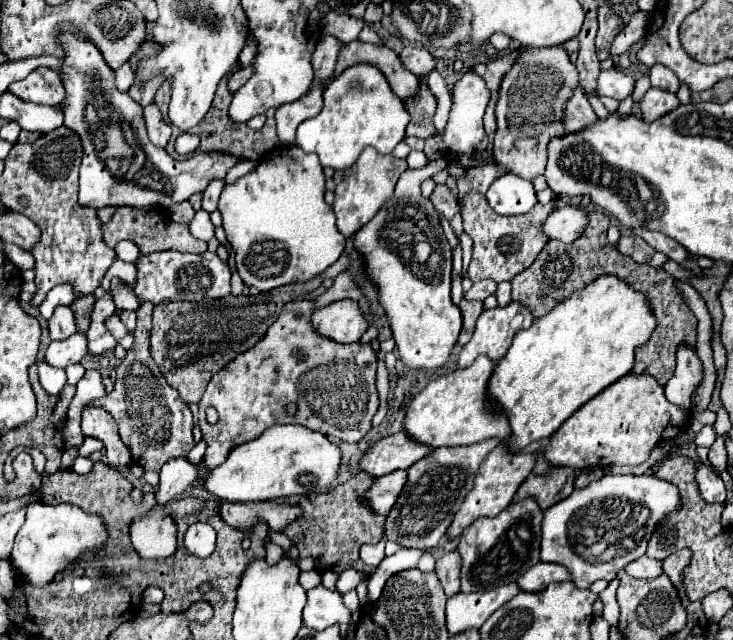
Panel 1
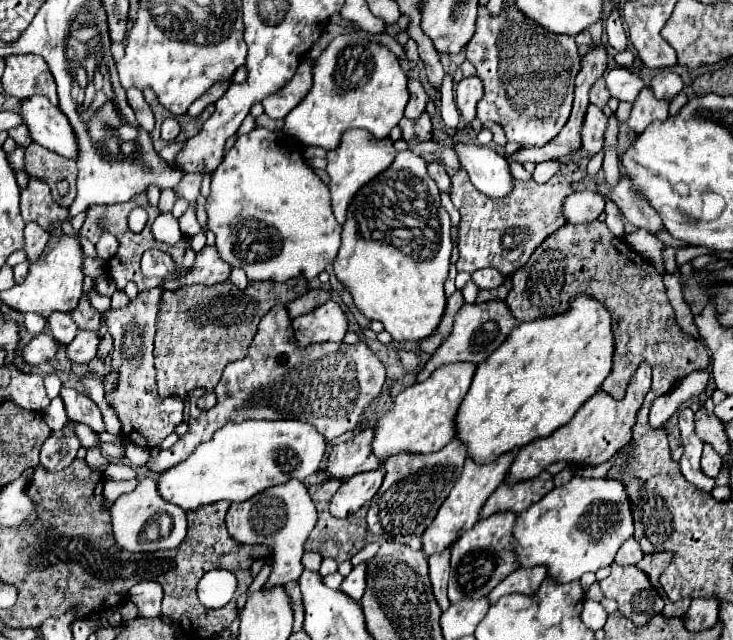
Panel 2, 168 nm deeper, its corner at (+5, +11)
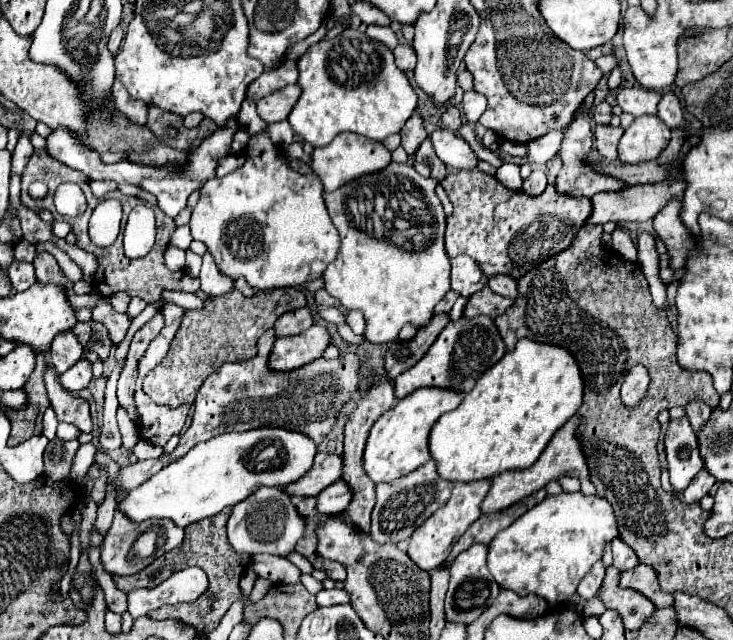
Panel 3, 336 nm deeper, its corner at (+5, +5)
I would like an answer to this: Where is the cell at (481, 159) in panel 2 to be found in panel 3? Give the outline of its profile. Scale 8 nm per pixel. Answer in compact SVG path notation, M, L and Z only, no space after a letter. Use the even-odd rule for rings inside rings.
M442 128L442 130L434 130L428 138L430 138L438 158L446 166L452 166L456 170L476 168L476 160L478 160L476 154L468 146L468 142L464 138L460 138L456 132Z

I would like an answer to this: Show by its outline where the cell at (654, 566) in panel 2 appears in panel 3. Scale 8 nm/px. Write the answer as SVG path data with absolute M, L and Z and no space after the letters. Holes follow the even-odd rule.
M634 566L632 570L622 572L620 576L620 586L622 588L632 588L640 594L644 594L648 600L652 600L652 604L656 608L666 608L672 606L672 594L660 590L658 580L654 578L654 570L650 570L650 566Z

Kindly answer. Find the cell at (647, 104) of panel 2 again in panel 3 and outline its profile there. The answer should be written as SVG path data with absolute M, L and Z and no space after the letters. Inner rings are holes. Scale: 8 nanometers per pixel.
M640 116L618 142L618 158L624 164L656 160L670 142L670 128L656 116Z

